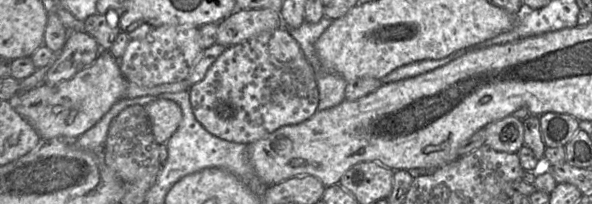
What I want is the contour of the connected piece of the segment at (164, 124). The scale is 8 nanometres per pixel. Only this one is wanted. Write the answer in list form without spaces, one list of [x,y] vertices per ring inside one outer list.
[[[159,98],[145,106],[149,116],[153,135],[161,145],[177,131],[182,120],[182,111],[179,105],[169,99]]]

